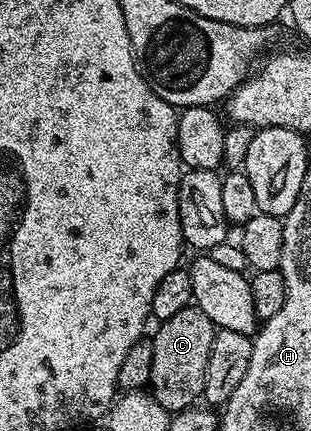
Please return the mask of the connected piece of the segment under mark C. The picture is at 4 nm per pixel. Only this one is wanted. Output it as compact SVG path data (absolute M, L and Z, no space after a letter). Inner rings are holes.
M196 307L179 311L172 319L161 322L152 334L152 375L148 386L156 403L173 415L191 408L204 391L204 371L208 367L208 351L212 351L212 339L216 326Z

